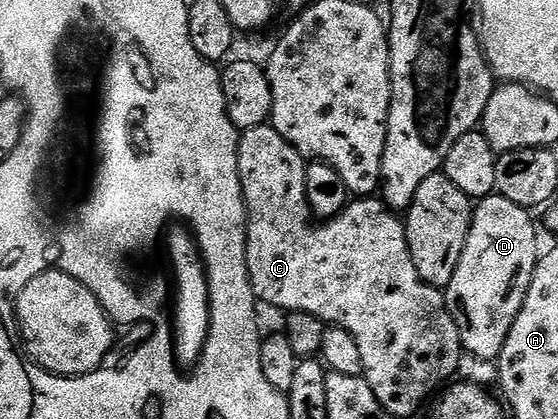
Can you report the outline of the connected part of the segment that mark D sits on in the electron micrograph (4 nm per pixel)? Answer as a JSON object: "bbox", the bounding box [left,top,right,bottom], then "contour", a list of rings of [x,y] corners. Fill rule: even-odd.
{"bbox":[444,192,540,360],"contour":[[[497,192],[481,199],[473,207],[473,211],[470,235],[460,256],[460,264],[449,286],[445,287],[444,293],[450,312],[458,321],[459,330],[462,331],[463,351],[467,355],[494,360],[504,348],[508,332],[512,332],[512,324],[516,316],[520,316],[520,308],[528,296],[528,288],[532,284],[534,269],[537,268],[540,257],[538,230],[530,219],[531,211],[527,207],[516,204]]]}

